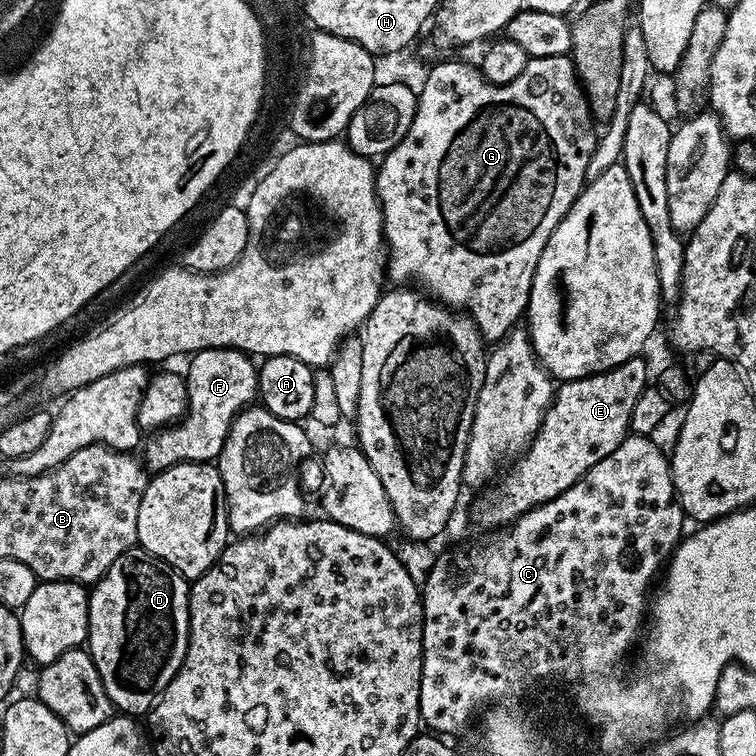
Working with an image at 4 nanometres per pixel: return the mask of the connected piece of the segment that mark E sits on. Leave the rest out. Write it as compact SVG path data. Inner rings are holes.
M643 355L635 356L632 360L622 362L616 368L611 368L605 372L599 372L586 378L577 380L563 381L555 389L552 405L546 410L546 414L540 423L540 429L536 431L532 441L527 448L516 457L512 468L504 477L501 475L500 489L493 496L484 496L480 501L474 504L474 520L478 525L485 524L488 530L500 530L505 526L511 525L512 521L518 519L523 512L529 512L532 508L537 508L540 504L550 502L558 498L574 482L588 473L591 468L602 458L614 454L618 446L624 441L624 437L629 435L630 425L632 423L632 411L634 402L643 394L644 389L649 387L648 364L644 361Z

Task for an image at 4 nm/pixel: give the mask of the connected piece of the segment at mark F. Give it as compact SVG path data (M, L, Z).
M207 348L189 360L192 361L186 371L188 410L179 422L153 431L149 440L147 437L142 460L149 473L161 472L175 464L215 461L228 440L228 431L236 415L257 399L257 365L252 365L253 361L239 348Z

